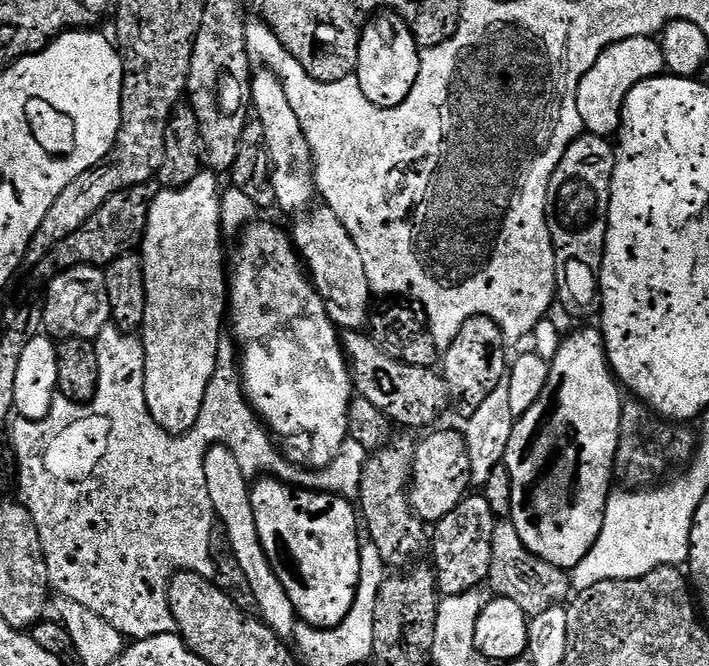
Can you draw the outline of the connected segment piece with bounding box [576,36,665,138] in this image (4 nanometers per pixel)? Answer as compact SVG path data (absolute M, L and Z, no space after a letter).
M639 36L611 44L598 58L598 62L594 62L594 66L585 74L578 86L576 101L578 114L584 123L584 132L605 138L615 137L620 130L620 115L630 90L634 90L634 86L638 86L644 80L661 75L664 71L664 55L659 39Z

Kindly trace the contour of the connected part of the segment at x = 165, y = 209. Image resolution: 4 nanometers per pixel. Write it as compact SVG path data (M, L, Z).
M202 170L190 182L181 188L169 188L157 191L156 197L152 199L152 204L148 207L148 225L142 245L142 259L144 262L145 278L145 318L142 325L142 339L144 342L144 353L146 354L146 406L158 422L162 430L173 434L183 434L189 432L198 422L198 414L202 410L202 402L206 398L206 386L210 386L212 375L216 369L216 355L220 349L222 333L220 333L220 319L226 316L226 276L224 280L224 244L220 228L220 195L222 184L219 184L217 173Z

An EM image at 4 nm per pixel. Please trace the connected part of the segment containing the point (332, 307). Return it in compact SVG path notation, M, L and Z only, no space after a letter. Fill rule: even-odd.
M327 206L319 207L313 207L295 221L297 224L290 228L292 243L296 245L296 251L312 283L324 300L328 317L337 329L363 329L370 320L368 303L374 299L374 293L366 278L366 266L362 266L362 254L358 254L358 246L354 246L338 214L334 214L334 210Z

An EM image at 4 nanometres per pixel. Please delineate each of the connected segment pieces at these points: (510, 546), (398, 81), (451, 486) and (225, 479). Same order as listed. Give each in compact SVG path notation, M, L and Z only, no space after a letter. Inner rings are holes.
M508 518L501 519L494 526L494 542L487 583L492 584L491 591L496 596L510 598L510 602L522 606L522 610L529 618L542 614L542 610L563 605L569 599L568 592L573 591L569 573L565 569L540 560L534 555L526 558L522 538L518 538L518 530Z
M380 14L369 23L360 38L360 50L355 75L362 86L362 94L379 108L397 108L412 92L420 69L422 49L416 43L407 22L395 14Z
M432 430L421 444L415 445L416 456L412 459L412 482L408 500L412 503L412 511L424 521L425 525L434 526L458 502L469 495L472 484L471 460L467 452L465 437L456 432L436 432Z
M214 444L204 456L204 469L206 490L210 494L215 519L230 538L234 558L238 558L238 566L242 566L242 574L246 574L246 582L250 582L250 590L256 599L255 611L259 619L263 620L265 626L277 636L295 637L298 632L298 627L296 628L298 617L290 602L290 594L286 594L286 586L278 582L278 574L274 574L274 566L270 566L270 558L266 558L266 550L262 550L262 538L258 538L258 522L254 522L250 480L242 474L240 457L235 456L224 445Z

